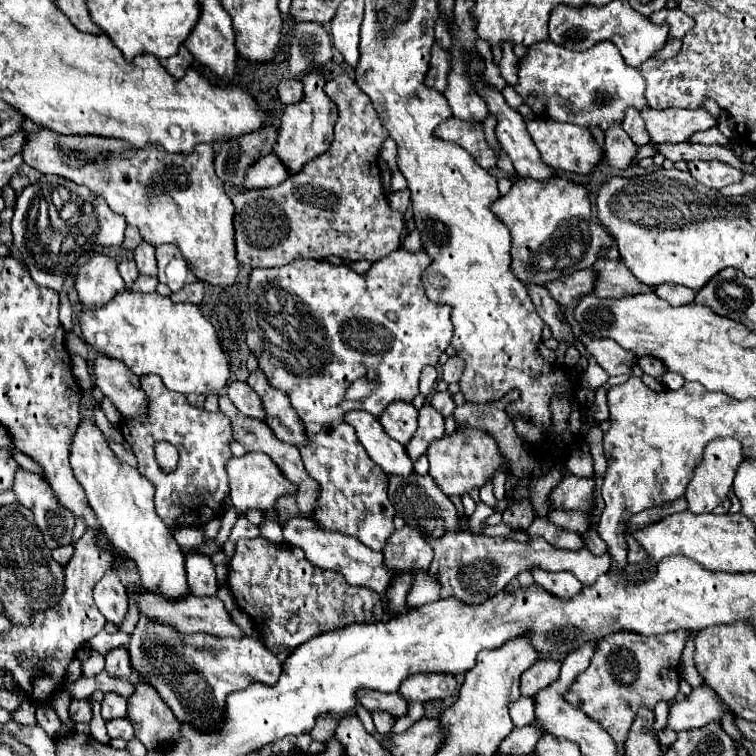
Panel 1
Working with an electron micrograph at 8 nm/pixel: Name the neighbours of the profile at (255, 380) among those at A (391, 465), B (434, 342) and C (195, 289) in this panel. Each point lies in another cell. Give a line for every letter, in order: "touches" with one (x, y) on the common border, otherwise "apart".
A: apart
B: touches (289, 403)
C: apart

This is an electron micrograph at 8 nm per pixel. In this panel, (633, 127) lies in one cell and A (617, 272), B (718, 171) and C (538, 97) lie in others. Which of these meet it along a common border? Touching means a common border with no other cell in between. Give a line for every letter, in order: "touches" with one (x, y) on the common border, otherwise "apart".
A: apart
B: apart
C: touches (627, 110)

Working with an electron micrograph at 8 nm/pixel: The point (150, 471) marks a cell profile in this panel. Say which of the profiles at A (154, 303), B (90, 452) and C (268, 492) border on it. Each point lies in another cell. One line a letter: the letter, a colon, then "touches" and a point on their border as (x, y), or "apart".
A: touches (163, 383)
B: touches (154, 496)
C: touches (227, 477)

